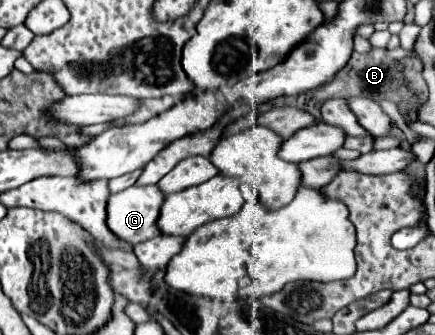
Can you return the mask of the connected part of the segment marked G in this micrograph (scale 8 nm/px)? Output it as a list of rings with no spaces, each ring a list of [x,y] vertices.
[[[130,186],[118,194],[110,194],[106,204],[106,224],[116,238],[132,246],[146,242],[160,234],[156,228],[156,218],[160,214],[162,200],[164,200],[164,194],[156,186]]]

